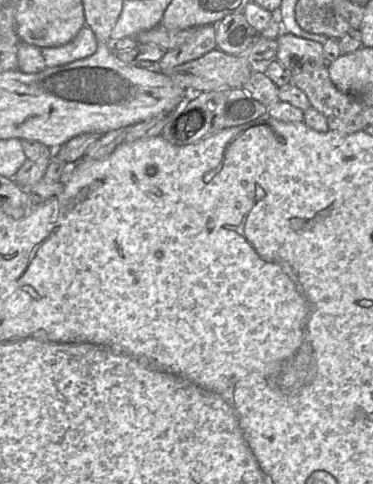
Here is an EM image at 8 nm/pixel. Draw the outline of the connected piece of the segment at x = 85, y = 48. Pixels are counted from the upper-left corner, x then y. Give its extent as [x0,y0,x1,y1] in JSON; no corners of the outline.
[41,25,97,67]

